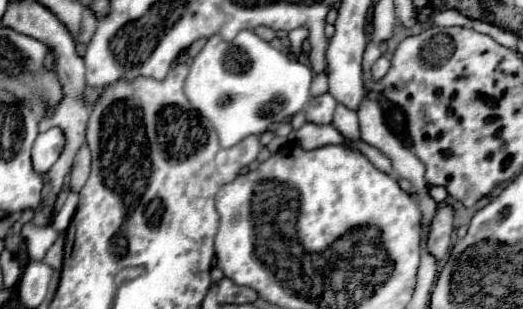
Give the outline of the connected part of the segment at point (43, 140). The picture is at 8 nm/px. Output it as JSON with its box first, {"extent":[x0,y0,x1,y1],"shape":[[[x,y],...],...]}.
{"extent":[33,127,65,173],"shape":[[[59,127],[39,133],[33,143],[33,167],[37,173],[47,173],[65,149],[65,135]]]}

